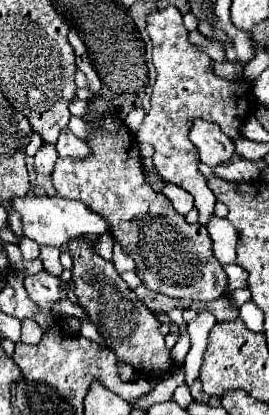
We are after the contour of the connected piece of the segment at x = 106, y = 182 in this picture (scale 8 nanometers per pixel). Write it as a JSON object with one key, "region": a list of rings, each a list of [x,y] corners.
{"region":[[[108,113],[98,127],[94,125],[86,143],[92,149],[90,157],[56,161],[52,173],[56,193],[86,203],[108,221],[112,237],[122,243],[124,251],[136,261],[136,275],[150,291],[192,301],[214,301],[222,297],[228,277],[212,255],[208,231],[202,225],[188,225],[186,219],[170,207],[170,201],[148,185],[140,165],[136,137],[118,115]]]}

